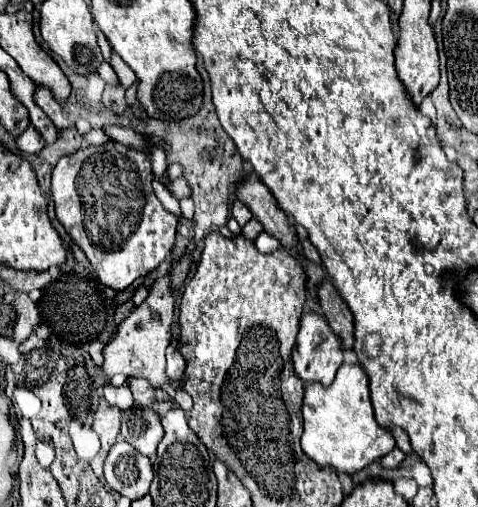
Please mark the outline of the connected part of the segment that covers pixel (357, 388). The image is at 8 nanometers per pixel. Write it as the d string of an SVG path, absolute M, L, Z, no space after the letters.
M343 364L337 370L337 376L331 386L307 384L301 416L303 452L319 466L331 466L337 472L355 474L385 456L395 446L393 434L375 422L369 398L369 380L359 364Z

